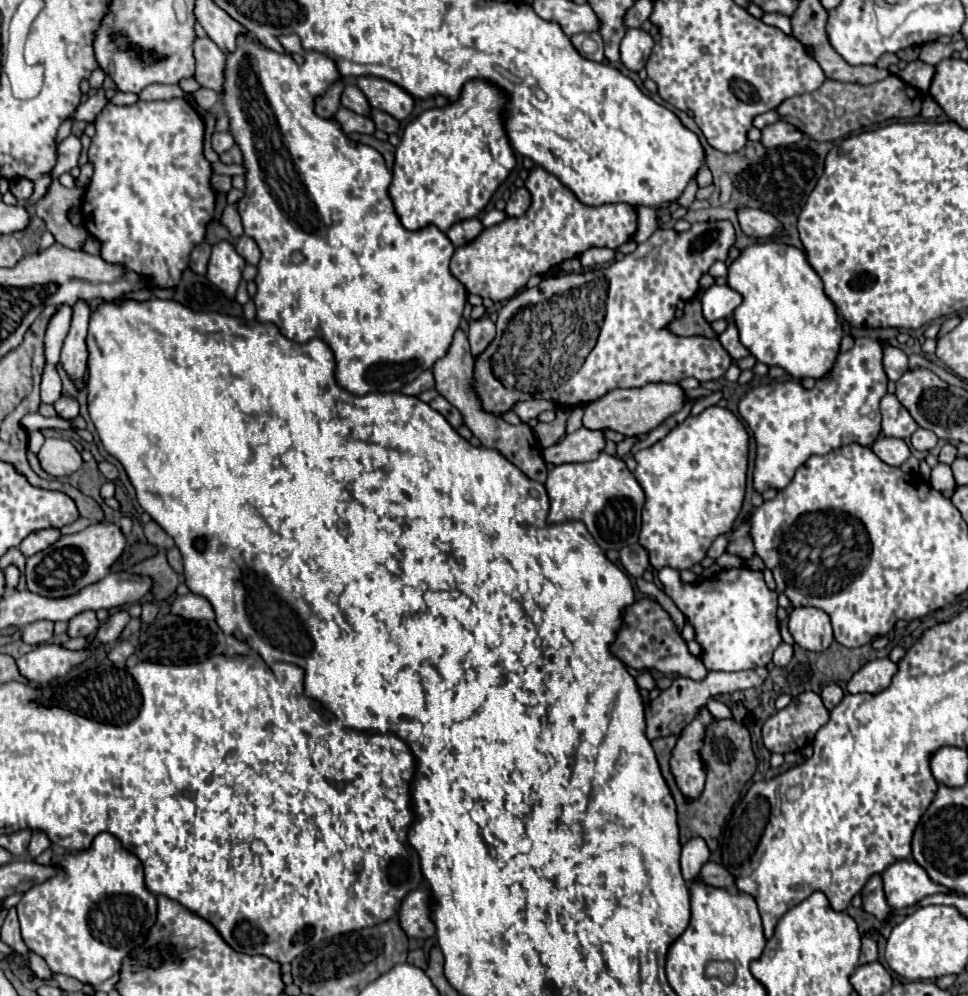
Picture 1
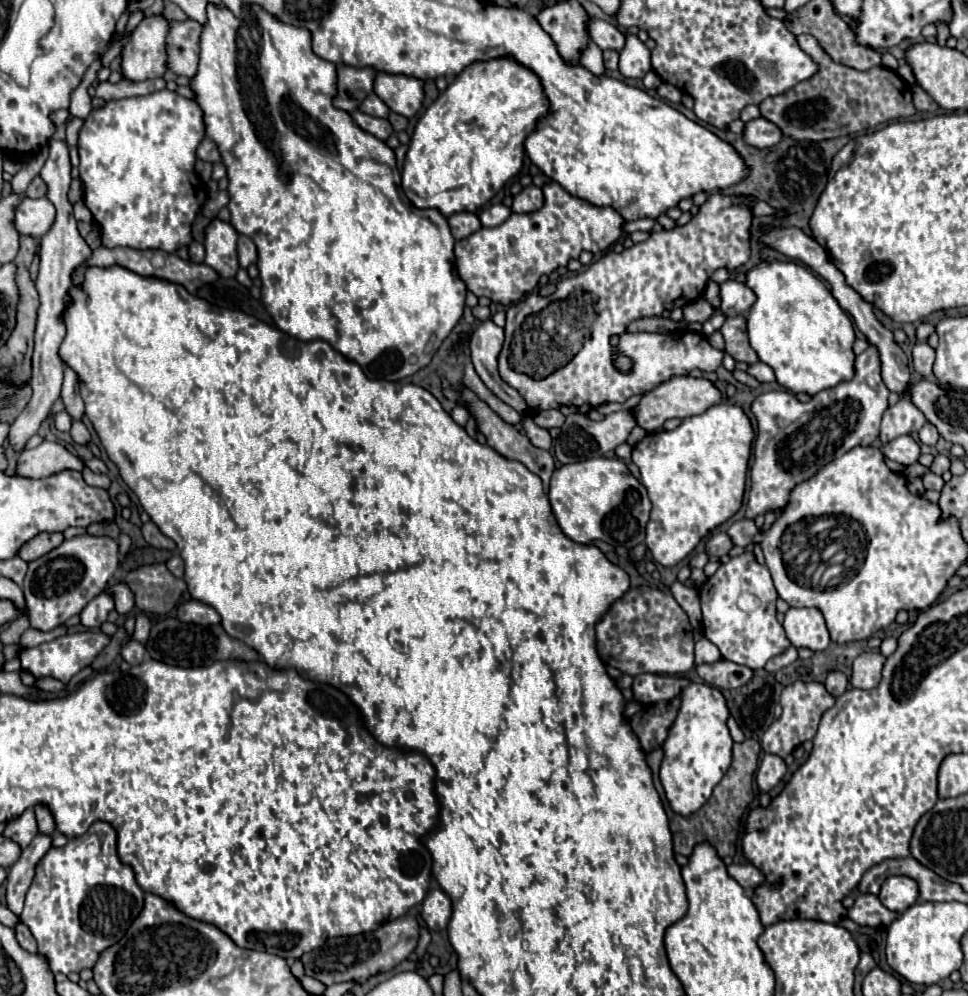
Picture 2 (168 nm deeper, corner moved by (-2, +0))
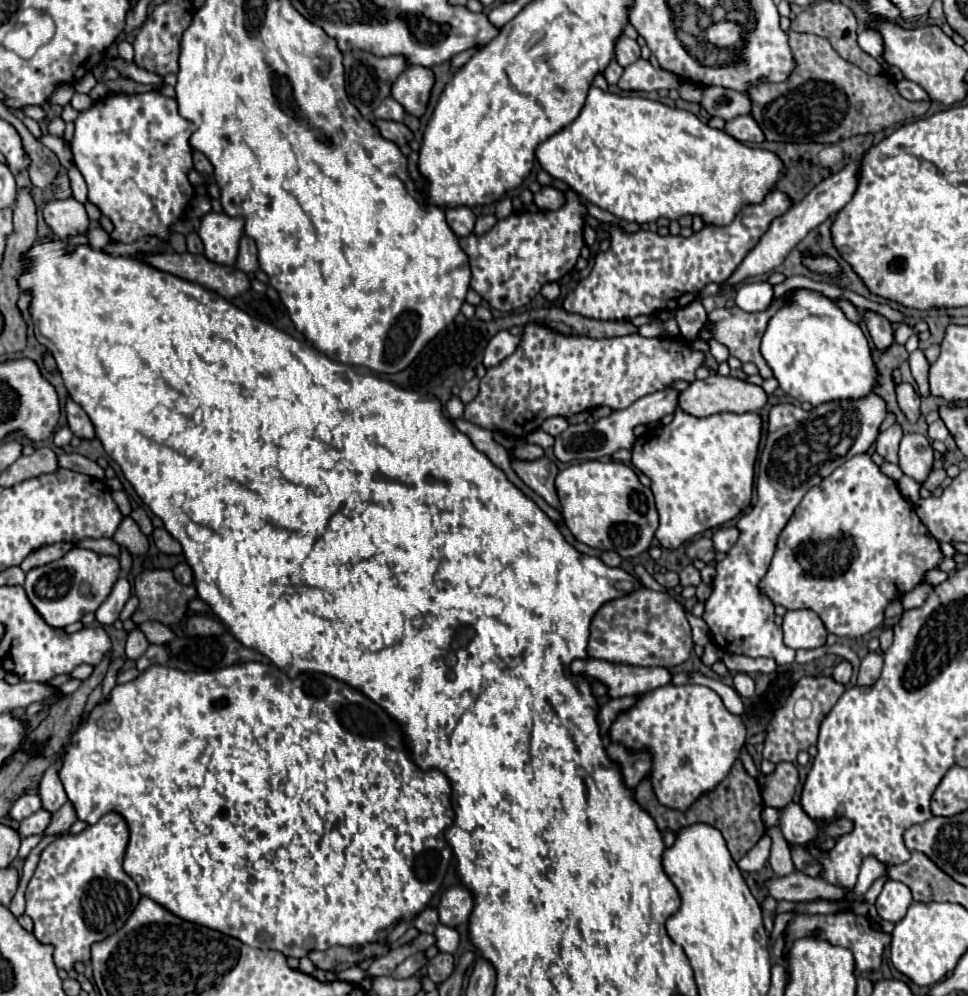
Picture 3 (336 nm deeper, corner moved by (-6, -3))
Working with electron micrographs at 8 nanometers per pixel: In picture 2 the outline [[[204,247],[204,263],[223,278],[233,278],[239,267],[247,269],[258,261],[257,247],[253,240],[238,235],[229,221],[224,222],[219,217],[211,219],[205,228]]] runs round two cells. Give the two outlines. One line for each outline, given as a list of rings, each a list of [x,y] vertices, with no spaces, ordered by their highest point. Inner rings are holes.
[[[219,217],[211,219],[205,228],[204,263],[216,270],[220,277],[233,278],[239,269],[237,254],[238,232]]]
[[[238,235],[237,254],[241,268],[247,269],[251,264],[256,264],[258,261],[256,244],[248,236]]]

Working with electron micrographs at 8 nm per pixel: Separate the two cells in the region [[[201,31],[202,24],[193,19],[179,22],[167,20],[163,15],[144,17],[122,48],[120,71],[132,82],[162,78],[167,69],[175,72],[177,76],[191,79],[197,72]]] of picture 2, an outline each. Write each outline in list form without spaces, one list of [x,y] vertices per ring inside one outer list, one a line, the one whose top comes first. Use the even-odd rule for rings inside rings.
[[[149,15],[132,31],[121,51],[121,69],[125,78],[141,82],[162,78],[167,70],[165,40],[169,32],[163,15]]]
[[[169,19],[168,23],[169,32],[165,40],[167,68],[177,76],[191,79],[197,72],[202,24],[193,19],[184,22]]]

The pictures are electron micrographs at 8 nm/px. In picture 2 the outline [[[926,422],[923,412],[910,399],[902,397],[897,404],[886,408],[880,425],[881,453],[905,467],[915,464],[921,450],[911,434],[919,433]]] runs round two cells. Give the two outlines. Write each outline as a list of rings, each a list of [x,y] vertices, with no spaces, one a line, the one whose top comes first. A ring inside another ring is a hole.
[[[902,397],[897,404],[886,408],[880,425],[879,440],[888,444],[899,436],[919,433],[926,424],[923,412],[910,401]]]
[[[904,435],[891,440],[880,448],[881,453],[894,462],[907,467],[915,464],[921,455],[920,445],[911,435]]]

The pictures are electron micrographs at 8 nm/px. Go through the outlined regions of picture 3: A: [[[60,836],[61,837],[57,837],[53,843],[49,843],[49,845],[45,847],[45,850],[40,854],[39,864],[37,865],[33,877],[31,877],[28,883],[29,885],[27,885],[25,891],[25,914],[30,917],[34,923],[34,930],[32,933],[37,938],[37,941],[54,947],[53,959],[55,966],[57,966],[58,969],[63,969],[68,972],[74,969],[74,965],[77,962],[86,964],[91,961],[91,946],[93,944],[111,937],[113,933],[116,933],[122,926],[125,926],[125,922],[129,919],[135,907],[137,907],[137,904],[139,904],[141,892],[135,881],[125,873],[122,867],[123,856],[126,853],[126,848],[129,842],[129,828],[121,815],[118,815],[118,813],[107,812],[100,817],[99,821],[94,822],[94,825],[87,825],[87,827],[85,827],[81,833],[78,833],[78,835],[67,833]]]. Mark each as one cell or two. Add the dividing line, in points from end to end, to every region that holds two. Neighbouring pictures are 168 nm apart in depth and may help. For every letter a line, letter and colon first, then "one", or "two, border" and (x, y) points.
A: one

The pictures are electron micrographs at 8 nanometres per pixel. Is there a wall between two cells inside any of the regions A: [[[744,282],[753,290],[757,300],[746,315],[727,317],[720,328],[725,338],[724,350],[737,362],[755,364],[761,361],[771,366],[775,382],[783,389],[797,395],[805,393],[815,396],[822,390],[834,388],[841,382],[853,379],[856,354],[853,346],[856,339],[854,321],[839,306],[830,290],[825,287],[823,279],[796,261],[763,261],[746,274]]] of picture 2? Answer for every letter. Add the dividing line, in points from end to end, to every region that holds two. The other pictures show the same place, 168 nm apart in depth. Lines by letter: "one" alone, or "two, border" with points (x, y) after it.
A: two, border (746, 315), (746, 334), (758, 360)

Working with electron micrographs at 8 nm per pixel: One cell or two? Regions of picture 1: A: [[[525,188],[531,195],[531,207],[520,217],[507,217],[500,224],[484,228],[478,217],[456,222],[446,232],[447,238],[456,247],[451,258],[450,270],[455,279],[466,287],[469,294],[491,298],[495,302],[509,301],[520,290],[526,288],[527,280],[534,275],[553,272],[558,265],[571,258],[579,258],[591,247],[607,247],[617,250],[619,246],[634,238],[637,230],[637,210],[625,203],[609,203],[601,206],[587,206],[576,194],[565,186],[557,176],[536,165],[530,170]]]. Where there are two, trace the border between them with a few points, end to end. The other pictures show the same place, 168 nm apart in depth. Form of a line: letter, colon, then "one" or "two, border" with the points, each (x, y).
A: two, border (484, 228), (471, 241), (456, 248)

